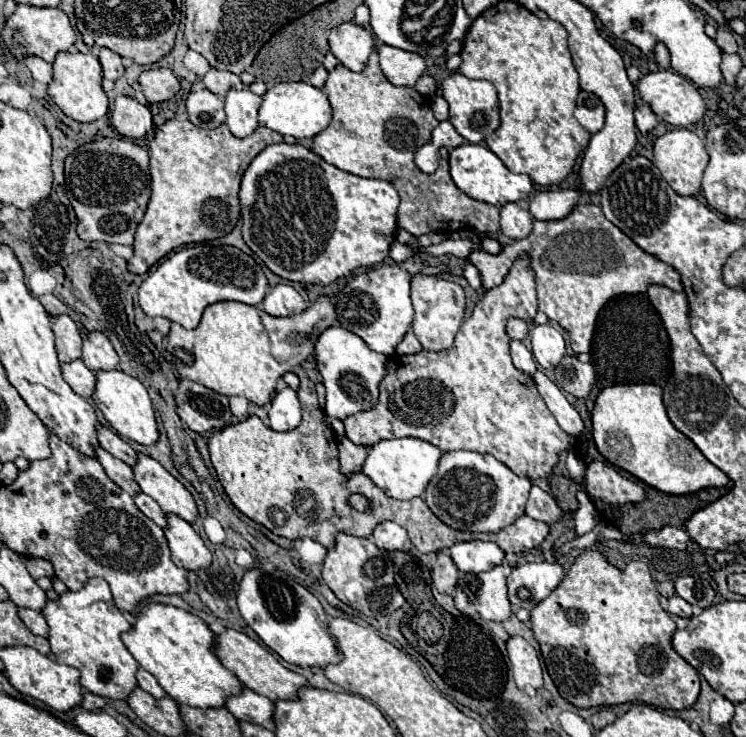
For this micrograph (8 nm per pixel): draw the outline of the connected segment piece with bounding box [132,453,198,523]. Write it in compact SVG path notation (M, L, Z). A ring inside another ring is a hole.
M138 453L136 465L132 465L134 481L138 487L150 495L164 513L174 513L188 523L192 523L198 515L194 497L188 493L188 489L174 479L156 459Z

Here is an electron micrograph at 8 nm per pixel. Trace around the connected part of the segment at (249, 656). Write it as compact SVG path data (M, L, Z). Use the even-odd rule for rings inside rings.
M226 629L224 633L214 637L214 655L220 659L220 663L226 669L230 669L242 681L244 687L248 687L248 689L272 699L272 701L296 699L296 691L308 683L302 675L286 669L274 657L272 651L268 651L266 647L262 647L260 643L256 643L248 635L240 633L240 631L234 631L234 629Z

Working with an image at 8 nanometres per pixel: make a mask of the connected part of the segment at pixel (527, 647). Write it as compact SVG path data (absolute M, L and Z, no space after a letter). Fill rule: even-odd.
M522 637L508 639L508 655L514 669L514 679L520 689L542 687L542 667L536 649Z

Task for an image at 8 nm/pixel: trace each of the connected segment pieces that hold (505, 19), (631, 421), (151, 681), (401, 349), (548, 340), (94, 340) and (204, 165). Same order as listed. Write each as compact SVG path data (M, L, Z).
M500 1L474 19L466 33L464 49L460 55L462 75L470 79L486 79L498 91L500 127L486 139L488 149L500 157L512 173L524 173L538 185L558 185L564 181L572 173L578 155L590 141L590 133L574 117L580 85L568 51L566 29L552 19L538 19L534 13L514 1Z
M654 383L602 389L592 411L592 427L594 443L606 461L662 493L686 495L706 487L724 487L730 481L686 435L674 429L662 403L662 387Z
M138 669L136 671L136 679L138 679L138 685L144 689L144 691L148 691L150 695L154 695L156 699L162 699L166 693L164 693L164 689L158 685L158 681L146 671L146 669Z
M408 331L406 337L402 339L402 343L396 347L396 353L400 353L400 355L408 355L408 353L418 353L420 349L422 349L420 341L416 339L416 335L414 335L412 331Z
M534 325L530 331L532 355L544 369L554 369L566 353L566 343L560 331L550 325Z
M88 331L84 335L84 349L82 349L82 361L92 371L110 371L118 365L118 353L114 351L112 343L102 331Z
M170 119L158 127L148 147L152 197L134 235L134 255L128 261L128 271L144 275L156 261L182 245L214 241L228 235L240 217L238 191L242 175L266 147L266 127L258 127L250 137L238 141L224 123L204 131L190 121Z

